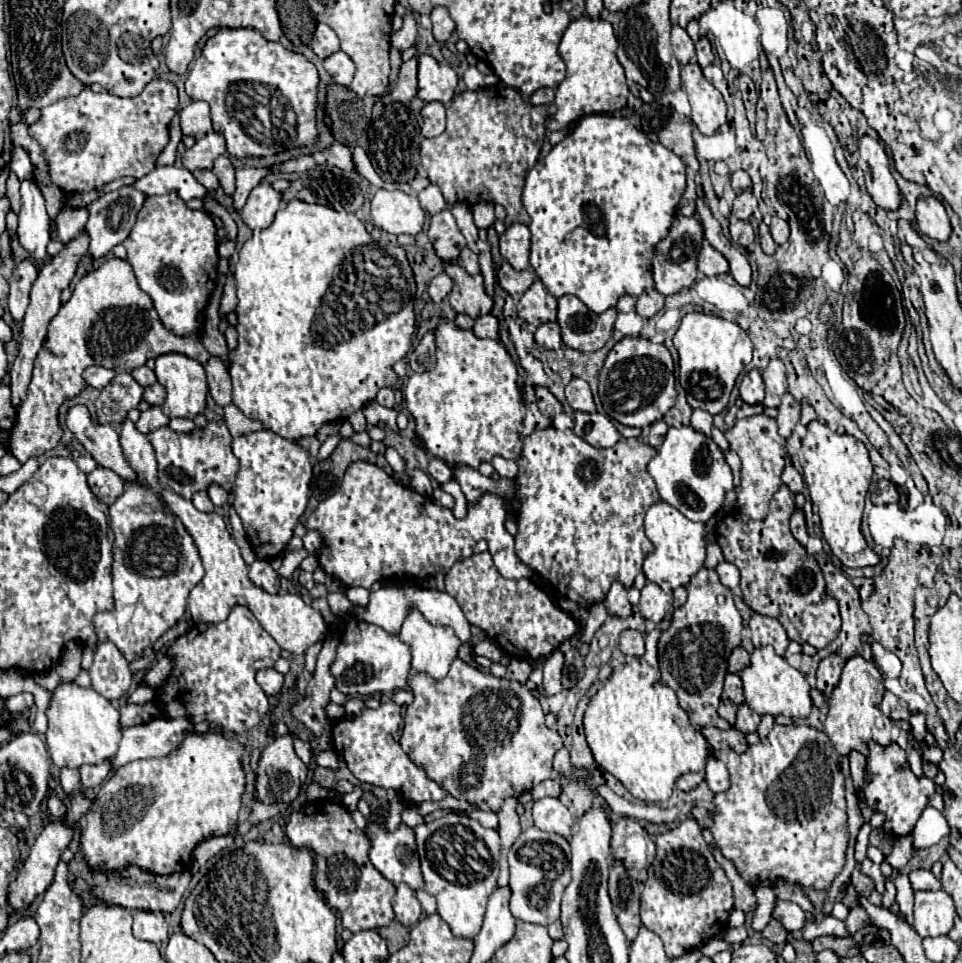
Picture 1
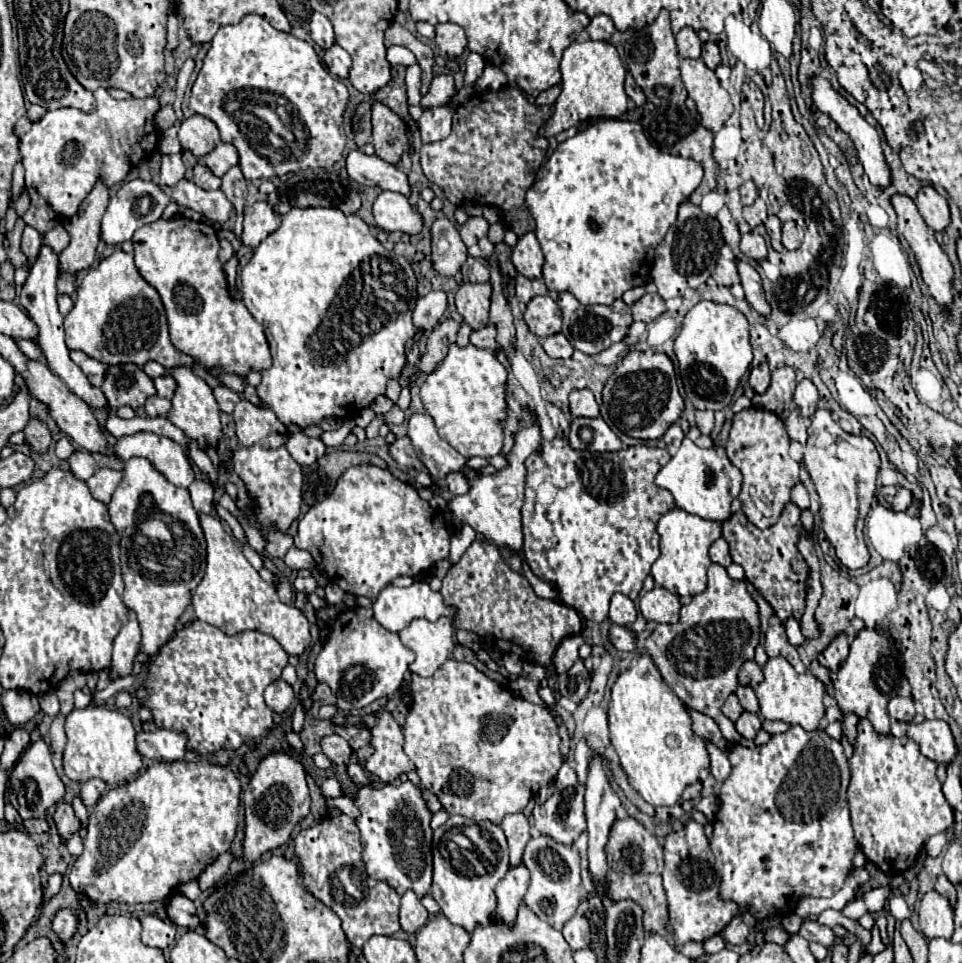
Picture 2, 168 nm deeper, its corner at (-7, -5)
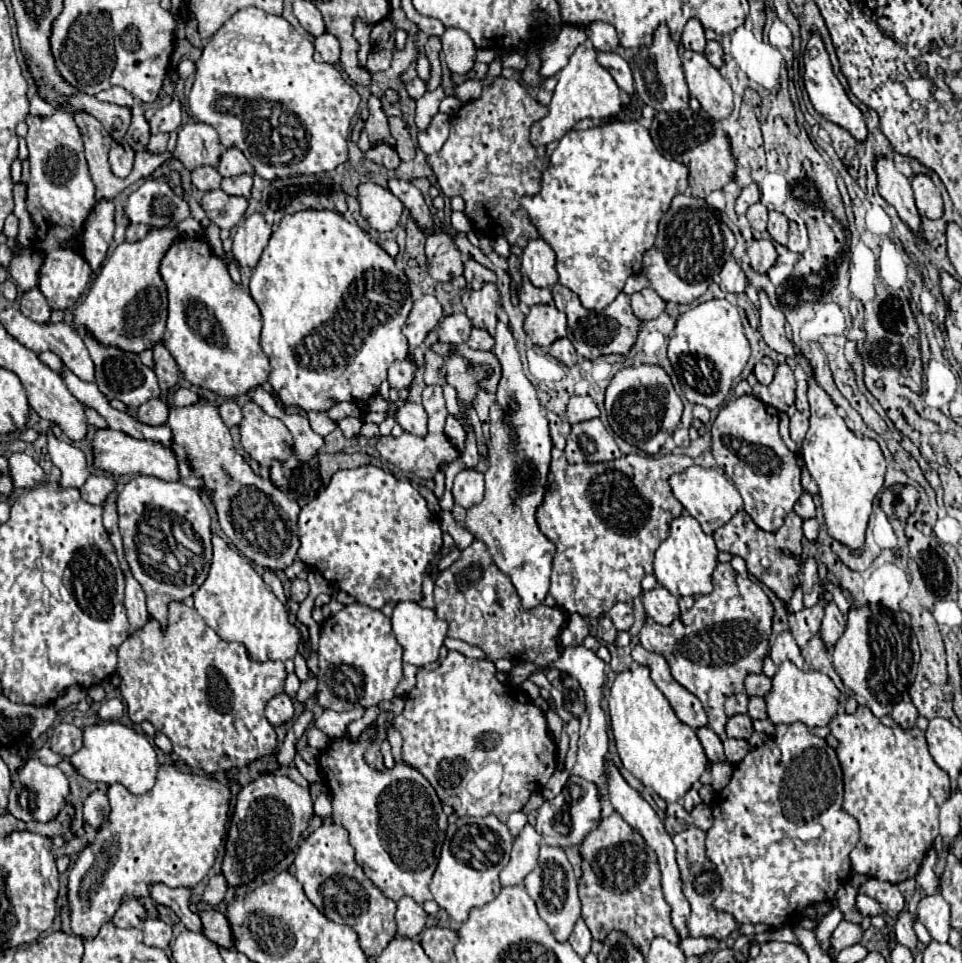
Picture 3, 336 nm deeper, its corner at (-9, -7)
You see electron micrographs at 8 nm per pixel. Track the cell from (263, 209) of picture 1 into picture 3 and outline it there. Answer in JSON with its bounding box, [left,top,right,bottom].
[231,213,271,267]

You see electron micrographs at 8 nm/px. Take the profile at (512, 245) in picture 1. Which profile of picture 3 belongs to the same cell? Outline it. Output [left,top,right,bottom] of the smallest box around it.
[521,239,557,287]

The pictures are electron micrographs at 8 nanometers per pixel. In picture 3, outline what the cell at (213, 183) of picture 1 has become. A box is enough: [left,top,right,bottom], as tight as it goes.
[193,167,221,191]

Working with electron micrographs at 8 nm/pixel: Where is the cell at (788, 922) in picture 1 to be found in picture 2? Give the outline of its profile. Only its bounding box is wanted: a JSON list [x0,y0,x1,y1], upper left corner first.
[799,919,835,947]

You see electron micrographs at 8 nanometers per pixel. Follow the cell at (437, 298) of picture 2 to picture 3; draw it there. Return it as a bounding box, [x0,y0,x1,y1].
[403,295,441,347]

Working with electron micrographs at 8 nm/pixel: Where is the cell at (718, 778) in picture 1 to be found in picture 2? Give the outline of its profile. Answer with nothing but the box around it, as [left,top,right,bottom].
[707,743,731,783]

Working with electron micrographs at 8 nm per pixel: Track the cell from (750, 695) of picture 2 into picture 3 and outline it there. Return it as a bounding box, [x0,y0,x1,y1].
[749,697,767,719]

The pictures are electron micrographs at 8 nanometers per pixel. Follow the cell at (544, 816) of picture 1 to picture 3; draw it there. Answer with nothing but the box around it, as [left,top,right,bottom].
[537,775,601,847]

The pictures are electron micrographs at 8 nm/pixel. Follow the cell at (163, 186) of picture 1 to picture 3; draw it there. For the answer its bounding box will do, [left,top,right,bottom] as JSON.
[203,189,247,229]

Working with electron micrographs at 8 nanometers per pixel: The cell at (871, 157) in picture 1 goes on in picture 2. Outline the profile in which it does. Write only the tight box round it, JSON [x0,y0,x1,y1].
[811,77,891,187]

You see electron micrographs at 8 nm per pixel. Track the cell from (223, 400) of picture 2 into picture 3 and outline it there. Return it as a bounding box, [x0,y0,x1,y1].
[219,401,243,427]

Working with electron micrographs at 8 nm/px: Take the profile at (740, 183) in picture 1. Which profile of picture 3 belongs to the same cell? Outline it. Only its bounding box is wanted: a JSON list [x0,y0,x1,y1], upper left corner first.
[735,183,759,215]

